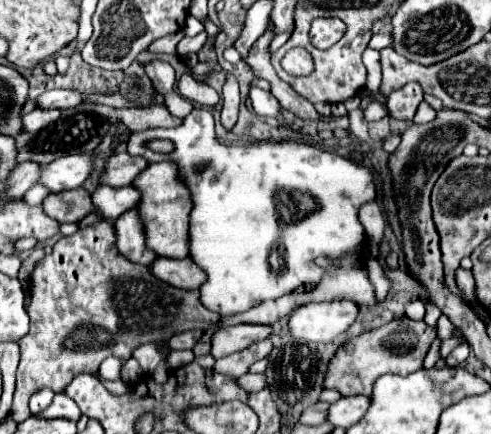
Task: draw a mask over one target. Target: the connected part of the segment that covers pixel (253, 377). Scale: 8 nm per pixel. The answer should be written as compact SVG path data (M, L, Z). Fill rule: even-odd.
M245 374L237 380L237 384L243 386L243 390L247 390L247 392L257 392L265 386L263 384L263 374Z

